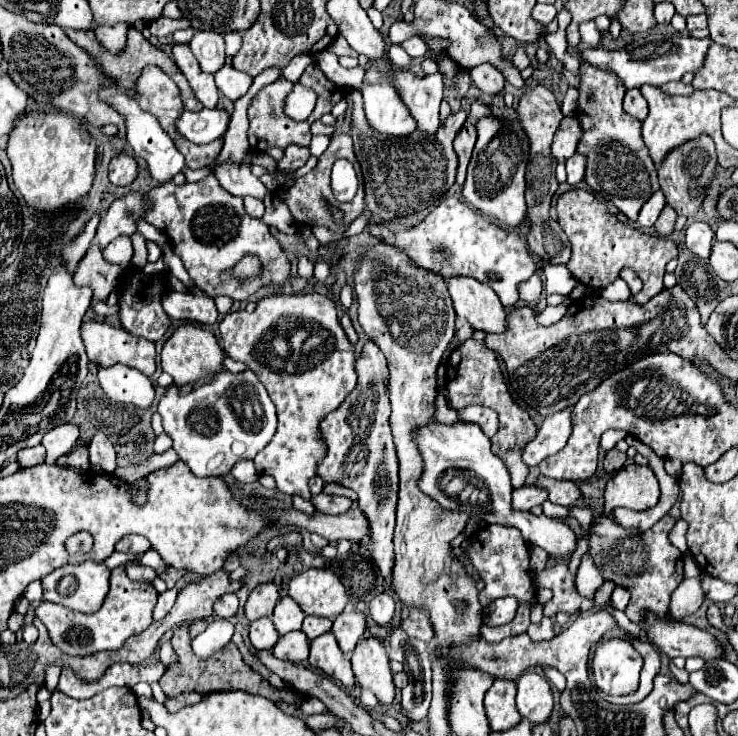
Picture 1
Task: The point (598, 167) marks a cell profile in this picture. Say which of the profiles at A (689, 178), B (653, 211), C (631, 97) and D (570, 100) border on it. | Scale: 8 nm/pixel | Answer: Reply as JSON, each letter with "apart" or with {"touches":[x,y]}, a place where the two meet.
{"A":{"touches":[658,178]},"B":{"touches":[644,204]},"C":{"touches":[626,111]},"D":{"touches":[577,98]}}

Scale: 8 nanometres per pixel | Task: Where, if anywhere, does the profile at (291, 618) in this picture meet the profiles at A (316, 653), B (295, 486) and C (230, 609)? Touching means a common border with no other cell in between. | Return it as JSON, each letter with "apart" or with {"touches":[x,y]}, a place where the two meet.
{"A":"apart","B":"apart","C":"apart"}

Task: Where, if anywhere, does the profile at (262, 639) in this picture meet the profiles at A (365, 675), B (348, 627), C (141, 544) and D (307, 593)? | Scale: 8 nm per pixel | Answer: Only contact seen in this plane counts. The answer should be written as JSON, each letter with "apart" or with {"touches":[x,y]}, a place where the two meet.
{"A":"apart","B":"apart","C":"apart","D":"apart"}

